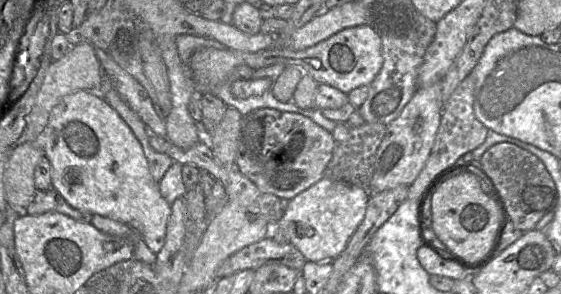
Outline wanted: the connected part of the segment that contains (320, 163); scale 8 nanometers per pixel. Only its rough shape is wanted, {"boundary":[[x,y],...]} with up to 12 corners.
{"boundary":[[242,115],[236,165],[290,201],[324,177],[332,134],[308,117]]}

